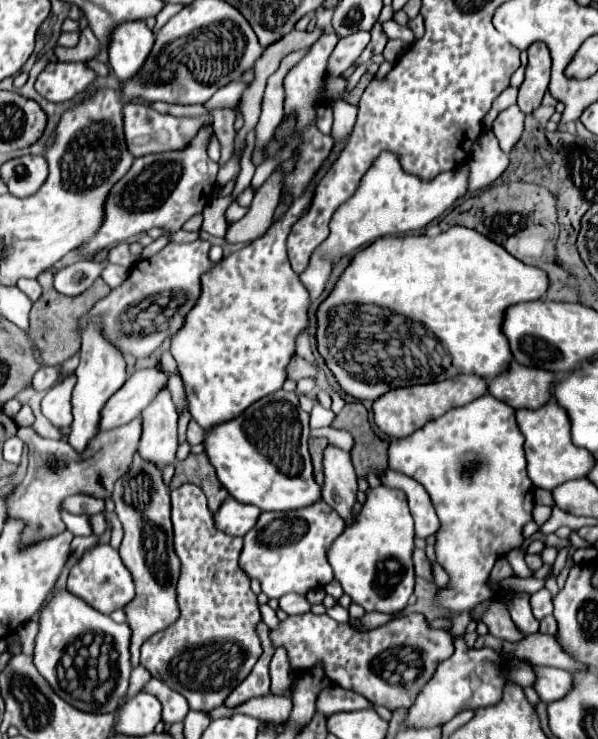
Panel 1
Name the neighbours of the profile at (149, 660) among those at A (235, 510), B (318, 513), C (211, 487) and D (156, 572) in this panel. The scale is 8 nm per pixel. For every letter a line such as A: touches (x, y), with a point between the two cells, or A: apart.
A: touches (221, 530)
B: touches (238, 561)
C: touches (201, 491)
D: touches (177, 580)

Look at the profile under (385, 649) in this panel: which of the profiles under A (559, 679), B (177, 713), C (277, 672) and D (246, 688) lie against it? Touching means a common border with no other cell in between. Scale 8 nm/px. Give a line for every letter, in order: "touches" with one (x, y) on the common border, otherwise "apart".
A: apart
B: apart
C: touches (287, 657)
D: touches (271, 638)

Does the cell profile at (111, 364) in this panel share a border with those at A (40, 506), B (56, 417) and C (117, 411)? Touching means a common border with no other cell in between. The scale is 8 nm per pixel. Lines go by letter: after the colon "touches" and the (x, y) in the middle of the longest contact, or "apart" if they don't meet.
A: touches (87, 446)
B: touches (70, 400)
C: touches (105, 404)

